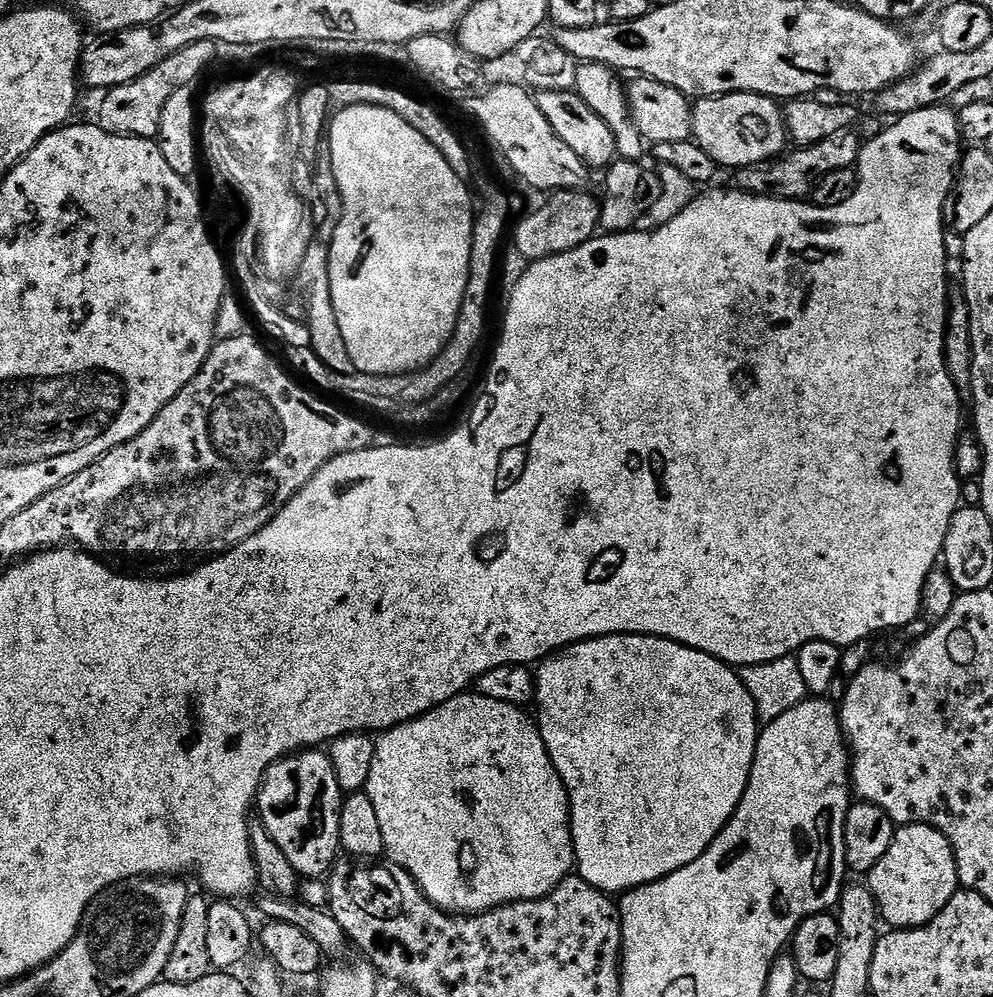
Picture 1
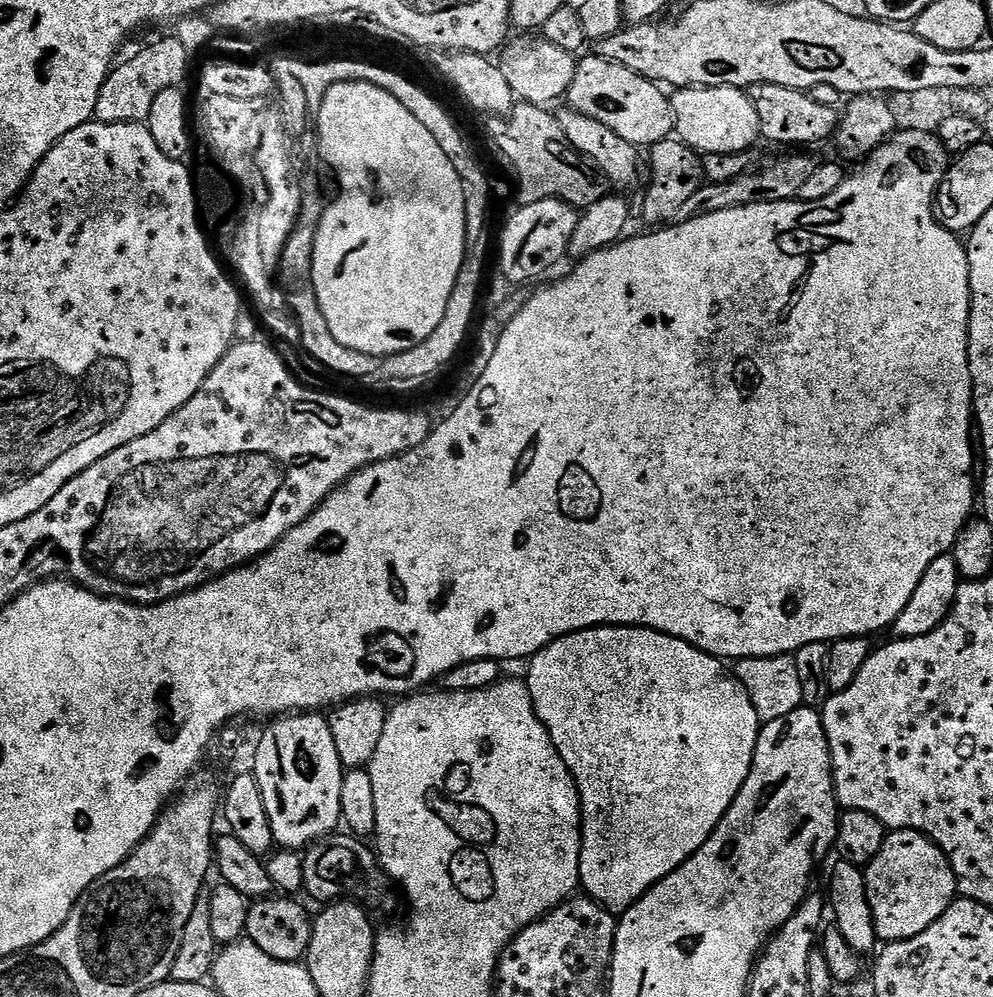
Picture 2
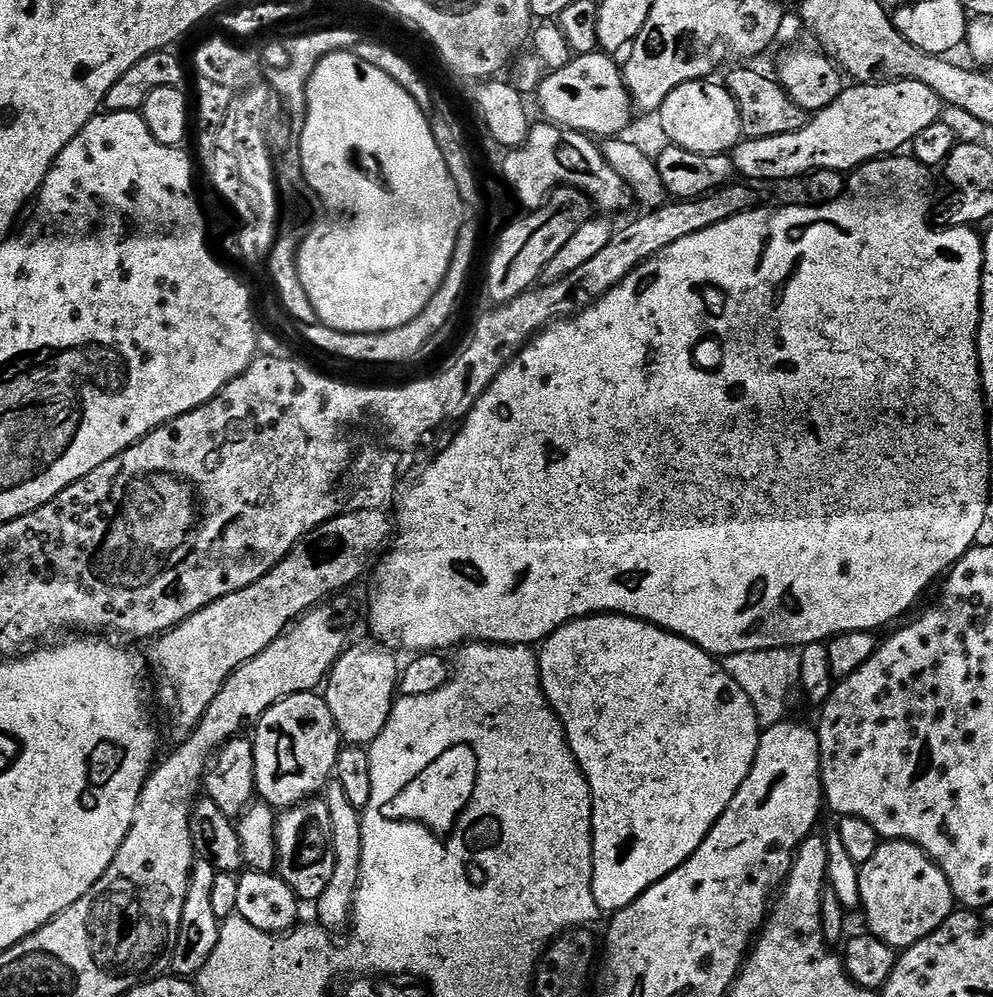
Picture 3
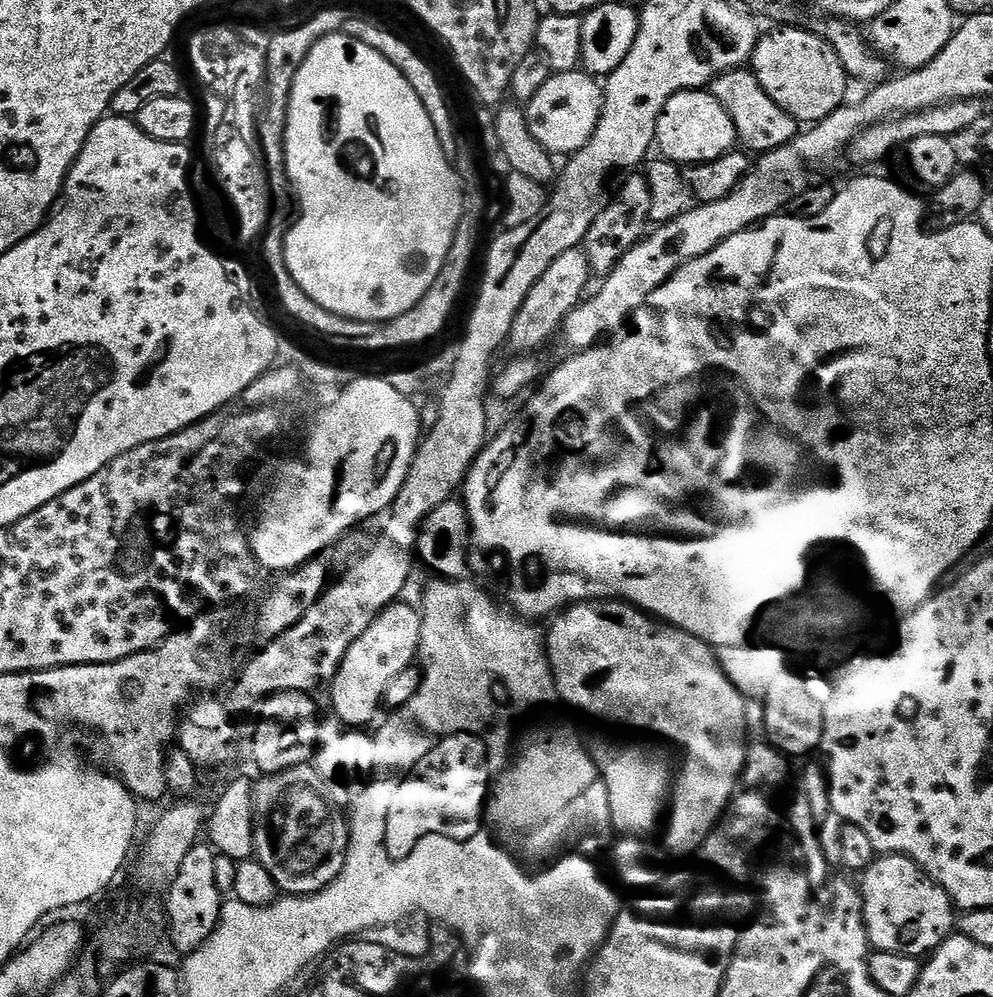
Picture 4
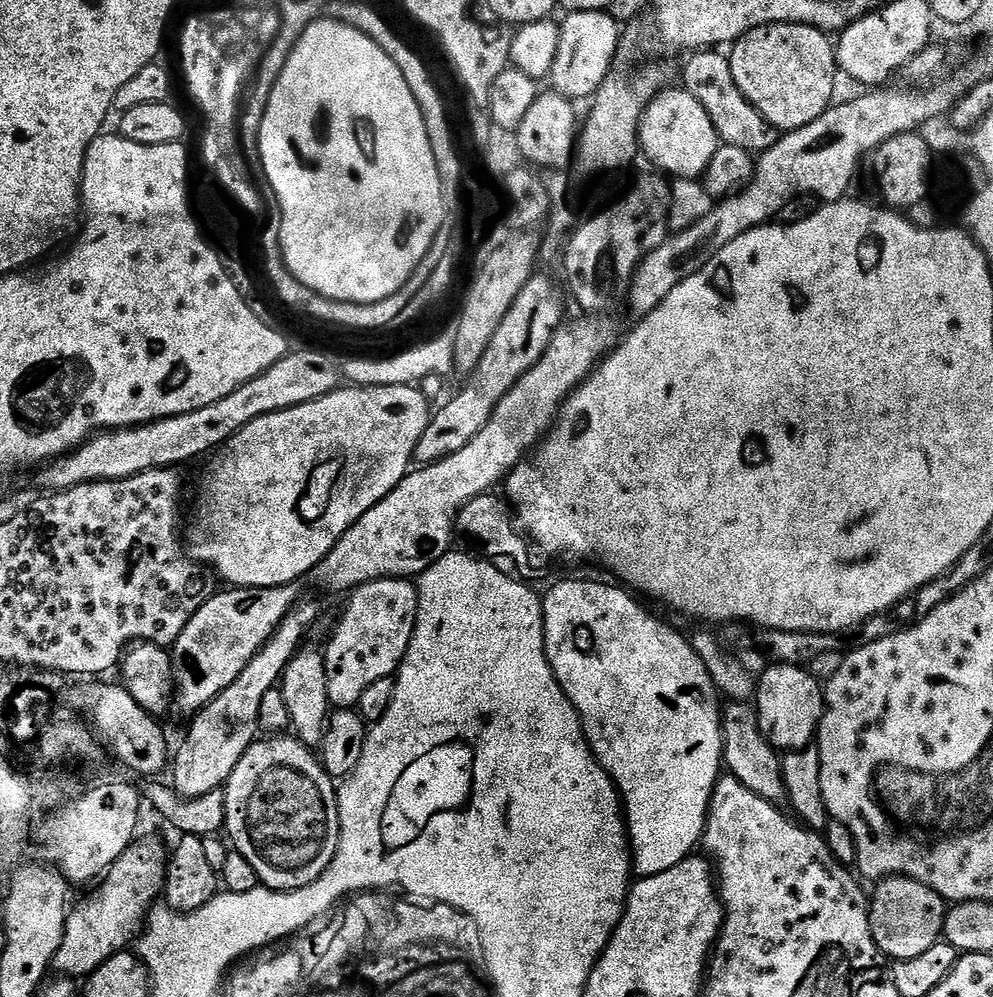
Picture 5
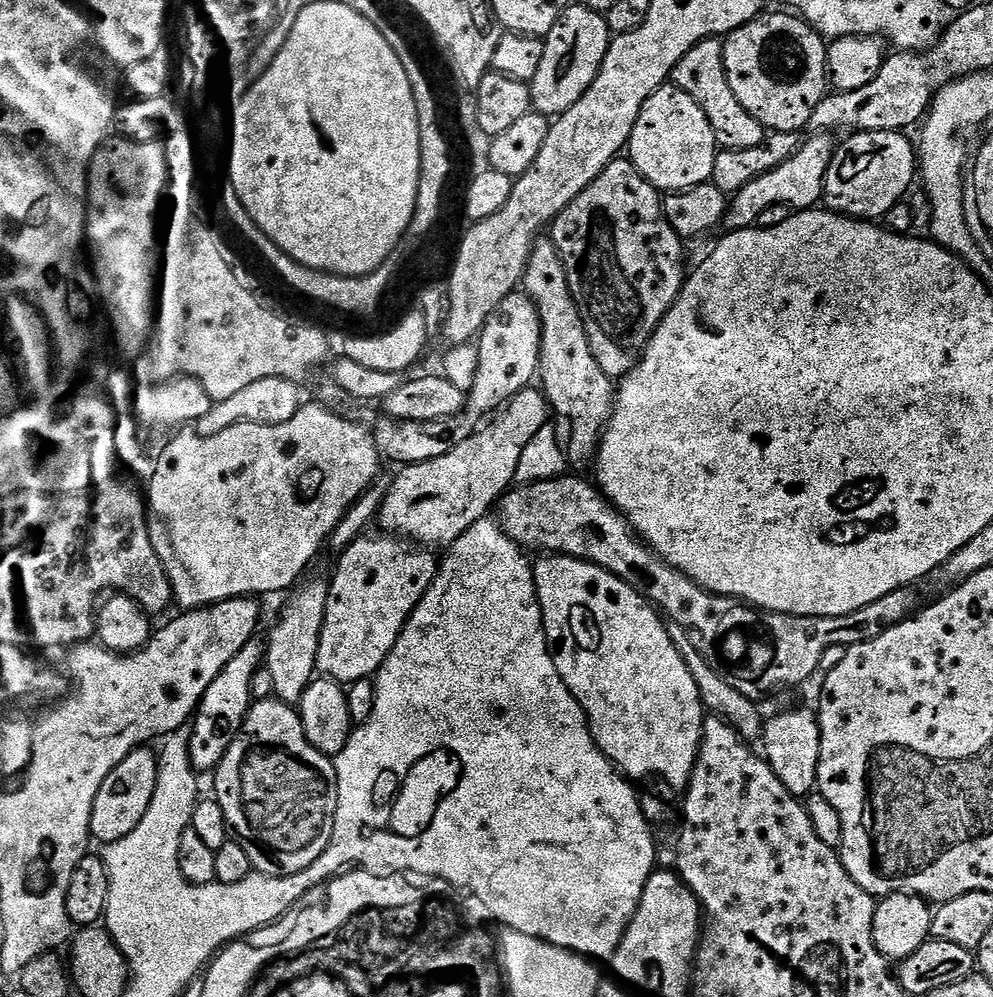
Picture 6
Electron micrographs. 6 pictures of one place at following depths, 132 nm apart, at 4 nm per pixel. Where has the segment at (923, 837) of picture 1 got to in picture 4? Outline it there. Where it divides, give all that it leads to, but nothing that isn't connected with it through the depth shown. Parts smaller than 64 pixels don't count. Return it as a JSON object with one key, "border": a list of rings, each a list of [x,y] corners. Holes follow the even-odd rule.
{"border":[[[884,854],[862,873],[861,884],[858,884],[860,897],[864,900],[864,925],[868,931],[868,943],[877,952],[897,952],[917,958],[927,957],[936,951],[945,938],[953,935],[954,905],[946,890],[938,886],[908,856]]]}

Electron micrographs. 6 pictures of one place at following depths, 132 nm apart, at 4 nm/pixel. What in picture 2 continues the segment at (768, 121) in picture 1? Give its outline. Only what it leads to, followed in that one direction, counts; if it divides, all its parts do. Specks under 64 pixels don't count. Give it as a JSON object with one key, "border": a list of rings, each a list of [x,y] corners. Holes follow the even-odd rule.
{"border":[[[682,88],[673,91],[670,99],[675,135],[693,153],[710,156],[747,153],[748,147],[761,139],[758,110],[754,110],[751,95],[745,89]]]}

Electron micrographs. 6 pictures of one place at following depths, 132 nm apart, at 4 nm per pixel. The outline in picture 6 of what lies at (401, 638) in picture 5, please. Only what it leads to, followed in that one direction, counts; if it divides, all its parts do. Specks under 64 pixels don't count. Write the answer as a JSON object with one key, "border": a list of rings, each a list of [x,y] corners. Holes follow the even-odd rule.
{"border":[[[361,538],[354,541],[339,557],[336,577],[331,577],[330,580],[328,613],[324,619],[316,667],[327,679],[334,680],[337,684],[351,686],[379,673],[386,658],[394,650],[404,623],[412,616],[418,602],[422,602],[438,571],[438,556],[435,551],[424,546],[413,546],[400,538],[384,539],[388,540]]]}

